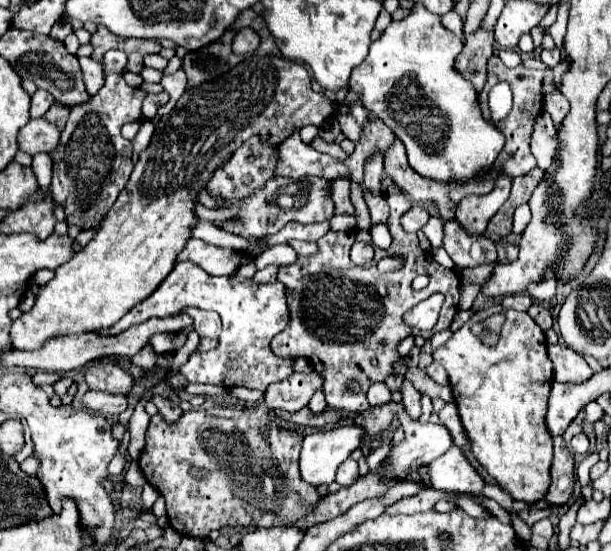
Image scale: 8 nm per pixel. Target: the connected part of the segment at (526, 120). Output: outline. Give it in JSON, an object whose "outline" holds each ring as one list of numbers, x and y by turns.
{"outline":[[492,56,492,58,488,60,488,80,486,80,486,84,484,84,482,92,480,92,480,98,478,98,478,100,480,100,480,106,482,106,484,118,490,120,488,92,492,90,494,84,498,84,498,82,508,82,508,84,510,84,510,90,512,90,512,94,514,94,512,112,510,112,504,120,496,122,498,130,506,136,506,146,502,148,502,152,500,152,500,156,496,158,494,166,504,166,502,174,506,174,506,176,512,176,512,178,524,176,524,174,528,174,528,172,536,166,536,160,534,160,534,156,530,154,530,136,532,136,532,124,534,124,536,116,542,112,542,100,544,100,544,96,542,96,542,78,544,78,544,74,542,74,540,70,528,70,528,68,524,68,522,64,516,66,516,68,506,68,498,56]]}

